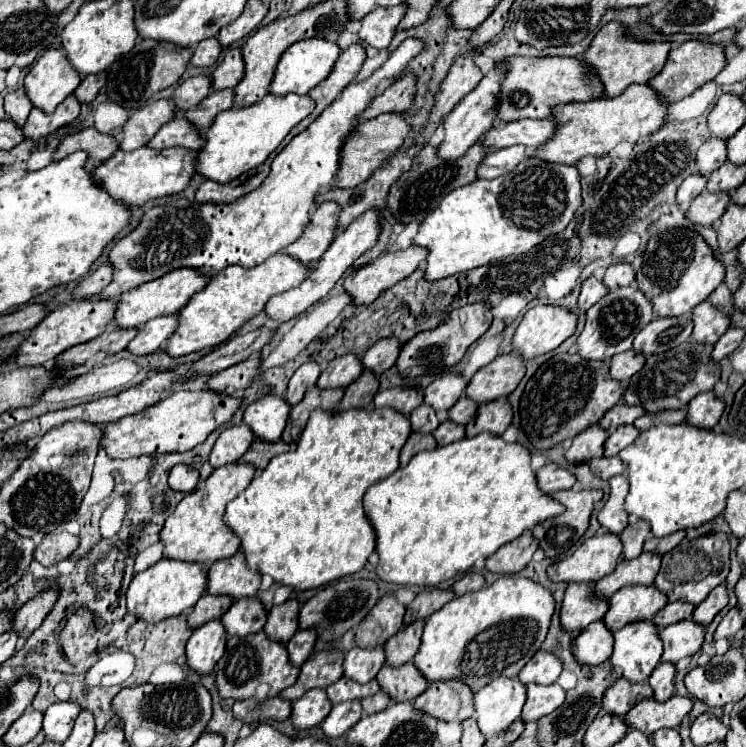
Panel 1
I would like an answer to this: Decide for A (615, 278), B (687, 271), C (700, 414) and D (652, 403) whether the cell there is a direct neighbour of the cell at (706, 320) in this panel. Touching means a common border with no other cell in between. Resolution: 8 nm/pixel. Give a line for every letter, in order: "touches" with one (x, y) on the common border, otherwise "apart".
A: apart
B: touches (698, 304)
C: apart
D: touches (701, 342)

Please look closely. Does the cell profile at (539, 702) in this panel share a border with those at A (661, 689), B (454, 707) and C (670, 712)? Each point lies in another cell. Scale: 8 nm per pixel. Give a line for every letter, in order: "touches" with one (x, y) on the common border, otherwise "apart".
A: apart
B: apart
C: apart

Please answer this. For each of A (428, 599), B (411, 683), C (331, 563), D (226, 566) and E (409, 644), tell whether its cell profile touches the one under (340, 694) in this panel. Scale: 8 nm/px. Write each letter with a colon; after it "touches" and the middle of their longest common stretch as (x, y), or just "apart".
A: apart
B: touches (378, 683)
C: apart
D: apart
E: apart

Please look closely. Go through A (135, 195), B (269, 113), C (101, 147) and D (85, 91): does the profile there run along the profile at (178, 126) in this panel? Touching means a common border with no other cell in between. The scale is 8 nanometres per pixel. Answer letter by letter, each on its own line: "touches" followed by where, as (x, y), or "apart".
A: touches (171, 147)
B: touches (201, 142)
C: apart
D: apart

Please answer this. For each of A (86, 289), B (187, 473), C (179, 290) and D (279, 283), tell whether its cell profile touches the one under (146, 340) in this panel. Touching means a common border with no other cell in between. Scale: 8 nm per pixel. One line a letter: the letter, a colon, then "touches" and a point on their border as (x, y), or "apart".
A: apart
B: apart
C: touches (156, 317)
D: touches (173, 331)

